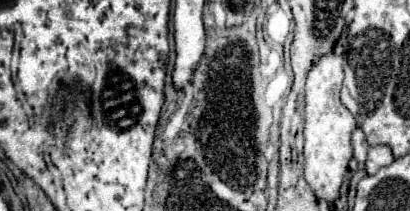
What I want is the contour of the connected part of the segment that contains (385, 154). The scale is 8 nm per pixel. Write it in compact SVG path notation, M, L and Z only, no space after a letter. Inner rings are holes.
M386 145L370 147L368 159L366 159L366 173L368 173L368 175L374 175L380 167L390 165L390 161L394 161L390 147L386 147Z

